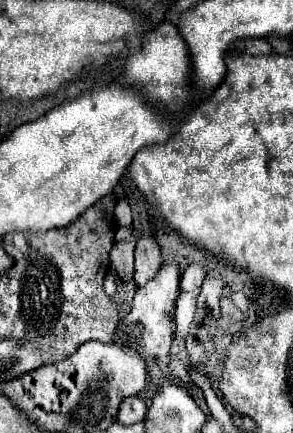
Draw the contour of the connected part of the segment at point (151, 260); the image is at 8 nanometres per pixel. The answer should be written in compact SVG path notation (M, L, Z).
M140 237L136 243L136 263L134 263L134 281L138 287L148 283L162 265L160 247L154 237Z

